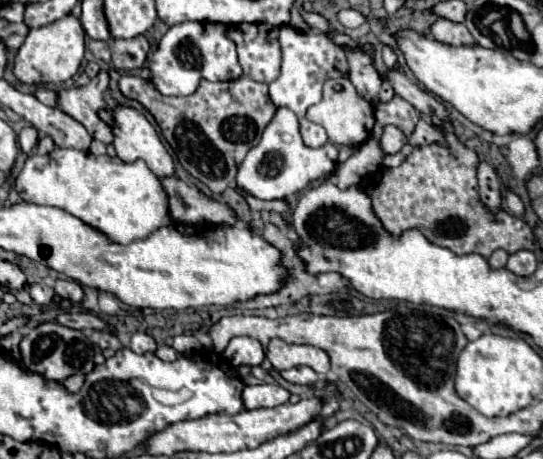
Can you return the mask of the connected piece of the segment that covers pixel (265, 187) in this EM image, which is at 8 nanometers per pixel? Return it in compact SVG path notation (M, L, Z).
M282 107L276 111L272 123L266 127L262 141L256 147L252 147L246 159L240 163L236 183L238 183L238 189L264 201L286 199L290 195L300 193L312 181L318 181L330 175L336 163L338 163L338 149L332 143L330 143L330 151L328 151L328 145L320 149L306 147L298 131L296 115L290 109Z

